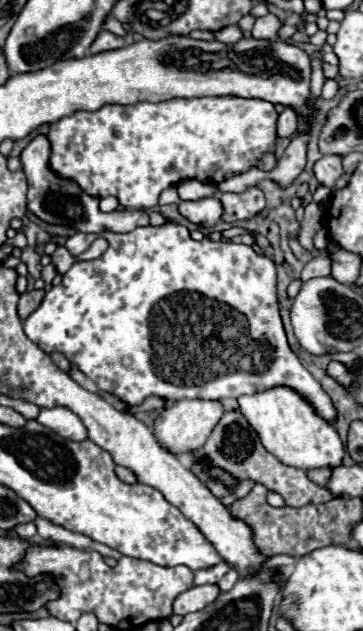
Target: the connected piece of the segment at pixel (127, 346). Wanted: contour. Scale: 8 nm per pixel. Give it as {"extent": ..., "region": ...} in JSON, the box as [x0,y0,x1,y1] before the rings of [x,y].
{"extent":[24,221,336,421],"region":[[[166,221],[160,227],[136,227],[130,233],[112,233],[112,231],[104,231],[100,235],[92,235],[92,233],[76,233],[72,237],[68,237],[66,241],[66,249],[72,255],[80,255],[84,253],[94,239],[106,239],[108,241],[108,249],[92,261],[78,261],[72,265],[72,269],[62,277],[62,283],[52,287],[50,291],[46,291],[44,301],[40,303],[40,307],[28,317],[28,321],[24,321],[24,331],[28,335],[28,339],[32,339],[42,351],[52,353],[52,351],[60,351],[66,355],[66,359],[76,365],[84,375],[88,375],[102,391],[116,395],[120,401],[128,403],[128,405],[140,405],[146,397],[150,395],[158,395],[162,399],[166,399],[168,403],[178,401],[178,399],[224,399],[224,397],[240,397],[244,393],[258,393],[276,385],[288,385],[292,389],[296,389],[298,393],[302,393],[318,411],[318,415],[322,415],[328,421],[334,421],[336,417],[336,409],[330,401],[330,397],[326,395],[326,391],[320,387],[320,383],[310,375],[310,371],[306,371],[300,363],[300,359],[292,353],[292,349],[288,347],[288,339],[282,327],[282,319],[280,319],[280,311],[278,311],[278,297],[276,297],[276,265],[272,259],[268,259],[266,255],[258,255],[250,245],[236,245],[232,241],[210,241],[210,239],[202,239],[202,241],[194,241],[188,233],[186,227],[178,225],[178,223],[170,223]]]}

